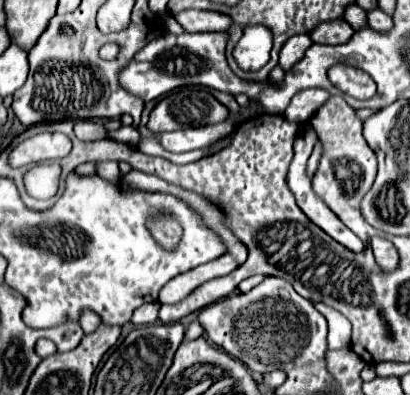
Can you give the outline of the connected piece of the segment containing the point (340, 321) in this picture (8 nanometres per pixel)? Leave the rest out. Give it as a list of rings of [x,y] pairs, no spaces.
[[[317,303],[315,305],[327,319],[329,323],[329,349],[341,349],[341,347],[349,347],[351,343],[351,323],[347,317],[343,317],[339,311],[323,305],[323,303]]]

